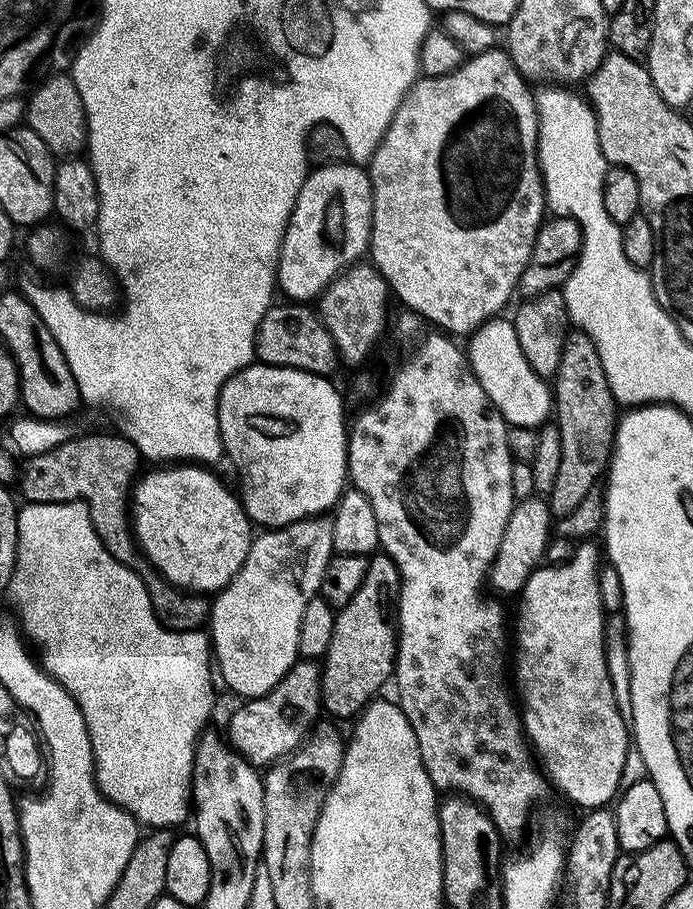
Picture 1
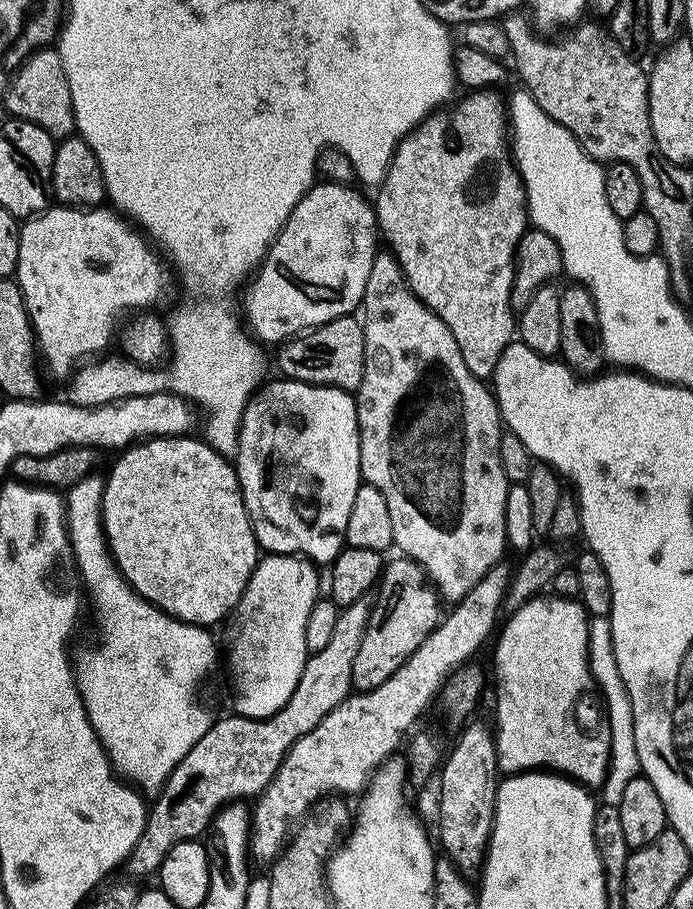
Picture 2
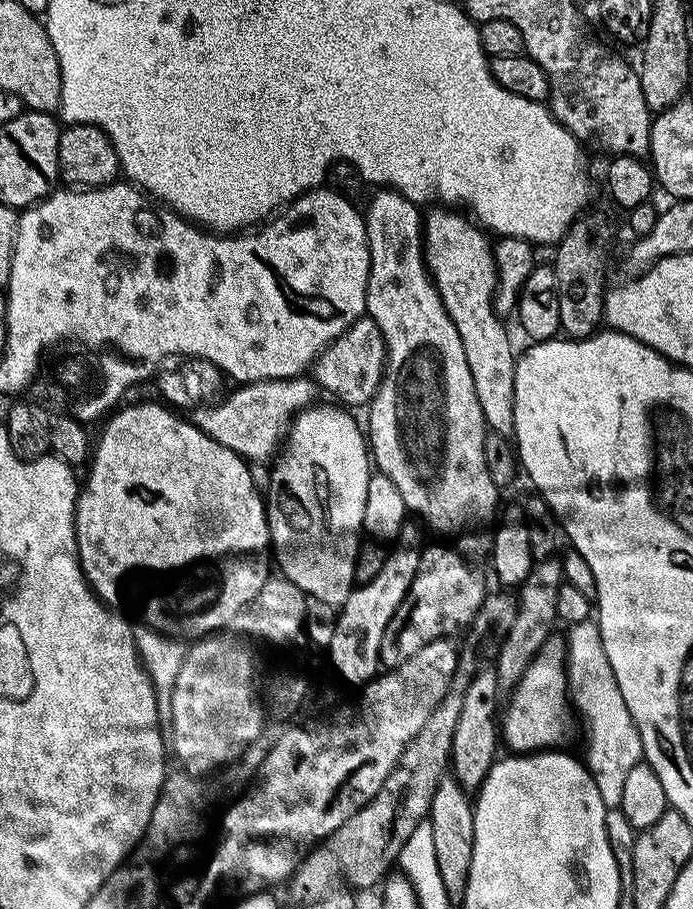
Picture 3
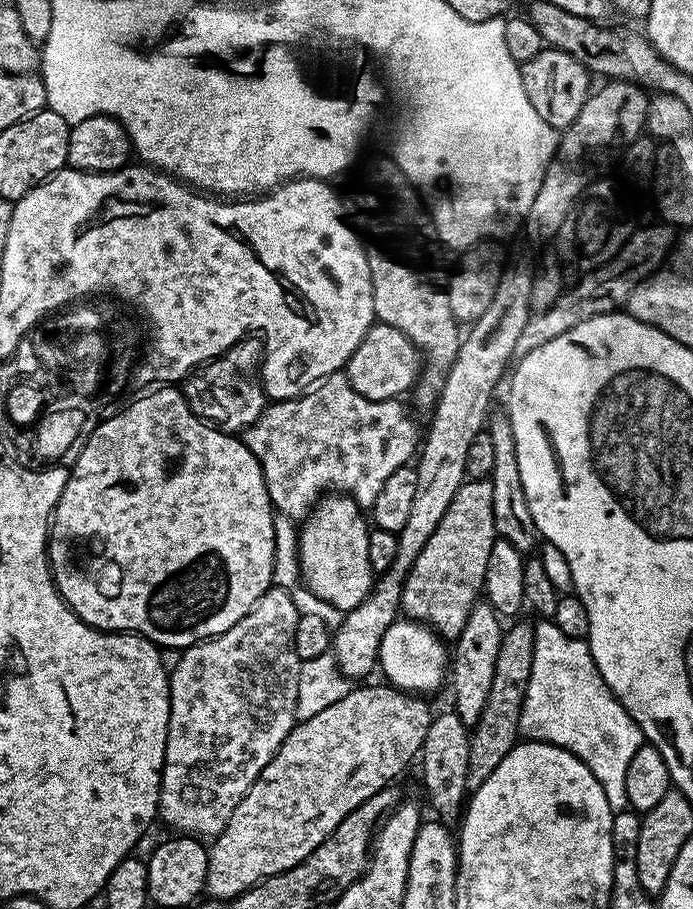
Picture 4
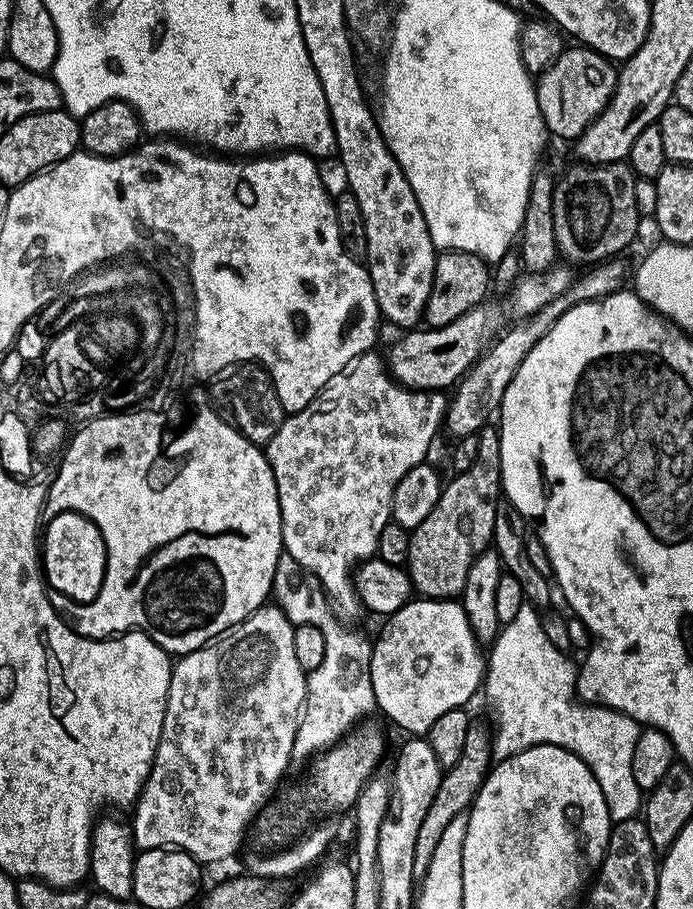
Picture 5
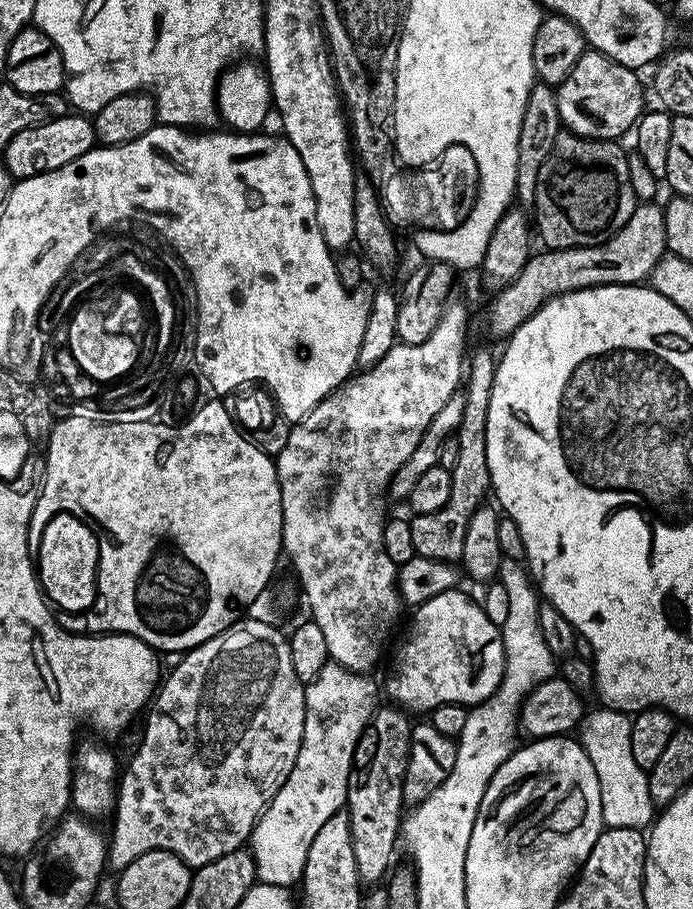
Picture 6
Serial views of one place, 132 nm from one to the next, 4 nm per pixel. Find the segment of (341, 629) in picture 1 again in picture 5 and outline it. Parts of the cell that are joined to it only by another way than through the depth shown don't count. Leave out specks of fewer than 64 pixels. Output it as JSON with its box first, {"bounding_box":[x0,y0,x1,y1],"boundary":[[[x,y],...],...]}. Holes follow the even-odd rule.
{"bounding_box":[406,426,502,600],"boundary":[[[485,426],[478,433],[478,454],[470,470],[455,473],[445,483],[438,506],[420,525],[411,529],[410,554],[406,571],[412,587],[429,600],[450,600],[459,597],[466,586],[466,574],[478,554],[492,544],[496,511],[502,502],[502,450],[500,434],[495,427]]]}

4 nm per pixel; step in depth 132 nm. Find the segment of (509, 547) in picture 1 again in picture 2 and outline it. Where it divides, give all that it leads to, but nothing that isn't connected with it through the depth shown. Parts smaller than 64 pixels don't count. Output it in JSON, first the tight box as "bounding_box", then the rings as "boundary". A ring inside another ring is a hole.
{"bounding_box":[250,562,510,866],"boundary":[[[504,562],[494,565],[463,598],[455,601],[451,605],[452,613],[449,616],[447,613],[441,619],[440,624],[426,638],[426,642],[422,642],[422,646],[418,646],[418,650],[414,650],[414,654],[410,654],[410,658],[406,658],[406,662],[402,662],[402,666],[398,666],[398,670],[394,670],[394,674],[390,674],[390,678],[386,678],[386,682],[382,682],[382,686],[369,692],[357,691],[355,694],[349,695],[348,699],[343,700],[334,710],[330,710],[330,714],[326,714],[326,718],[322,718],[322,722],[318,722],[318,726],[314,726],[314,730],[310,730],[310,734],[298,738],[298,742],[294,742],[294,746],[290,746],[282,766],[278,766],[274,778],[266,785],[263,792],[255,797],[254,807],[250,812],[252,817],[250,856],[255,863],[257,860],[258,863],[268,866],[275,861],[276,857],[284,850],[290,829],[297,821],[308,815],[317,800],[322,800],[333,794],[363,793],[364,789],[368,787],[372,773],[395,753],[392,751],[399,746],[400,739],[402,739],[402,744],[405,739],[404,732],[411,733],[413,731],[412,723],[427,710],[431,700],[433,703],[437,699],[440,689],[444,686],[444,681],[452,675],[455,669],[475,657],[472,655],[488,639],[488,643],[493,639],[498,628],[498,621],[501,619],[500,612],[502,613],[504,608],[504,596],[508,592],[510,568],[509,565],[506,565],[507,563]]]}

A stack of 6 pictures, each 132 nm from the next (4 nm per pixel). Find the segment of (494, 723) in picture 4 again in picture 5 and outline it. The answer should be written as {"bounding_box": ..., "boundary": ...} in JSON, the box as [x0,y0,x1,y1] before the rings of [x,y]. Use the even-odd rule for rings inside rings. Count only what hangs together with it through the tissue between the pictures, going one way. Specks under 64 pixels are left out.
{"bounding_box":[413,723,493,881],"boundary":[[[469,723],[466,730],[466,742],[462,745],[462,754],[458,757],[458,762],[454,762],[454,766],[447,768],[443,778],[438,782],[438,791],[434,793],[434,802],[430,802],[422,826],[418,826],[418,839],[414,845],[413,881],[423,880],[426,870],[430,866],[430,858],[434,858],[434,849],[442,839],[446,826],[450,826],[450,822],[454,818],[467,813],[471,808],[493,764],[492,732],[489,725],[487,728],[484,724]]]}

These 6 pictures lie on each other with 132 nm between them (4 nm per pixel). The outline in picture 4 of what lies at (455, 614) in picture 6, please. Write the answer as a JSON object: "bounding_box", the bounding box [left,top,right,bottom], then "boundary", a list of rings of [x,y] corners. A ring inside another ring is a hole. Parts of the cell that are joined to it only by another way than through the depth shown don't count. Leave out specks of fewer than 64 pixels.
{"bounding_box":[379,618,450,694],"boundary":[[[398,618],[386,630],[380,647],[379,671],[384,671],[383,679],[391,687],[398,688],[402,692],[413,694],[428,694],[440,683],[445,683],[446,669],[450,664],[450,652],[445,641],[437,636],[427,624],[421,624],[415,620]]]}

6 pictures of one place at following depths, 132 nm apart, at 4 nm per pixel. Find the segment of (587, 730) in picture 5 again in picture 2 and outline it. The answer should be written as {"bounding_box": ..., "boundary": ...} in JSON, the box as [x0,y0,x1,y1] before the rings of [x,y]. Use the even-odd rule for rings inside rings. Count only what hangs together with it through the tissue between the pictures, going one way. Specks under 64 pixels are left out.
{"bounding_box":[588,616,641,808],"boundary":[[[594,616],[588,621],[588,665],[596,680],[596,685],[600,687],[600,695],[603,696],[608,709],[608,721],[612,735],[608,773],[604,779],[602,800],[605,804],[619,808],[626,785],[634,782],[634,778],[641,775],[641,771],[638,746],[634,742],[634,710],[626,686],[622,682],[622,674],[618,674],[618,658],[614,658],[612,621],[607,616]]]}

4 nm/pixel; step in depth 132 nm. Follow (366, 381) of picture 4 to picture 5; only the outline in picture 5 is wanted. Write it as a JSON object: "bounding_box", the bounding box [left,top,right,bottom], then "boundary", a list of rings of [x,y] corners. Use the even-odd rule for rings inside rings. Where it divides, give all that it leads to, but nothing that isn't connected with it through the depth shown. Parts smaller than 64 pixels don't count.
{"bounding_box":[386,303,505,392],"boundary":[[[488,303],[476,304],[466,310],[462,318],[454,318],[454,322],[441,328],[420,326],[415,330],[405,331],[408,333],[401,340],[394,341],[392,349],[386,352],[386,363],[392,378],[404,387],[418,392],[451,389],[488,349],[489,344],[505,331],[503,306]]]}

